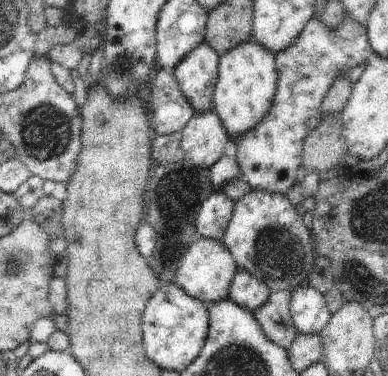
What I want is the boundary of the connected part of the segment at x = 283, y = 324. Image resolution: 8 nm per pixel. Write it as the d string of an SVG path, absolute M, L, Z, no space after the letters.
M288 290L271 292L267 302L254 315L266 339L286 351L290 349L298 334L289 312L291 293Z

